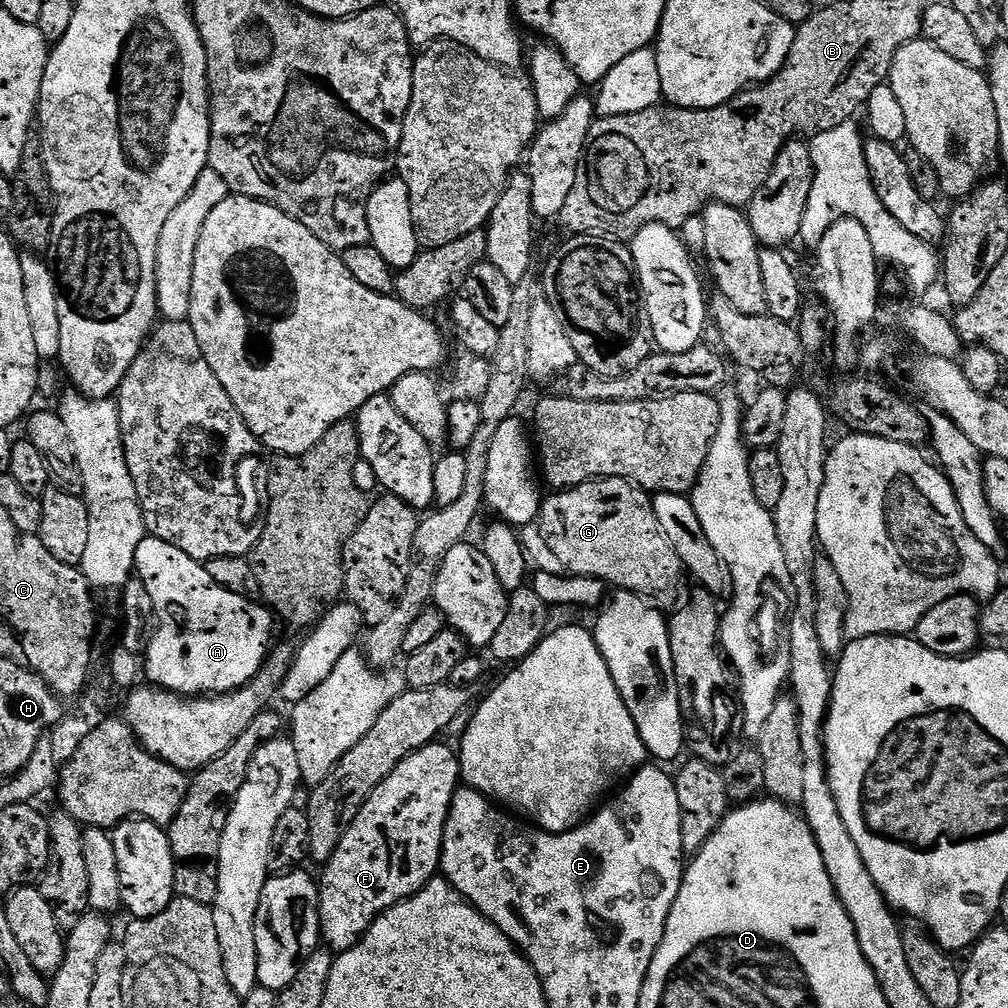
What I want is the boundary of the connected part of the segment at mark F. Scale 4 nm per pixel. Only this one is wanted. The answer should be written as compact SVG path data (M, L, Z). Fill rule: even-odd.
M433 742L426 745L425 748L419 748L414 754L410 754L398 765L395 770L387 776L381 784L376 787L374 794L370 794L370 798L360 807L358 818L354 818L354 822L350 826L350 830L346 830L346 834L342 838L342 842L338 842L338 850L334 850L334 854L329 858L327 864L323 865L321 876L318 876L318 887L320 890L320 935L323 943L331 948L333 953L339 954L353 948L357 942L362 939L368 932L373 922L378 916L388 908L400 904L407 898L413 896L418 890L422 890L428 885L429 880L437 875L440 868L440 851L442 850L442 842L444 841L444 831L446 830L446 818L452 809L452 799L456 793L456 789L461 787L460 779L460 757L457 749L452 748L448 744L440 744L444 742Z

